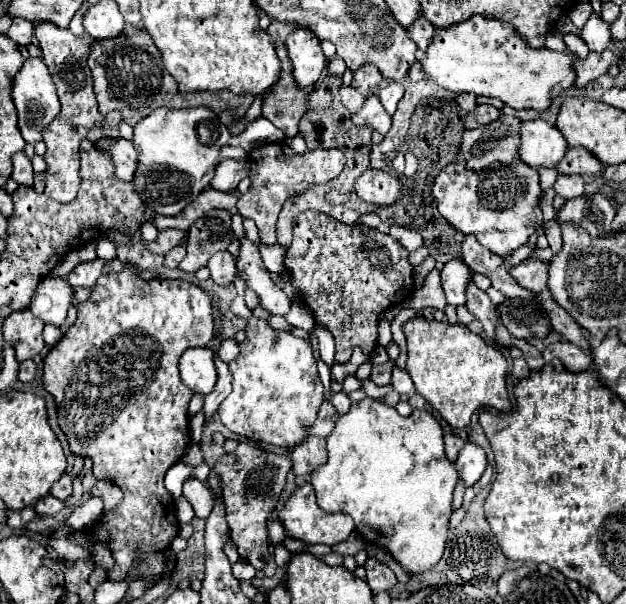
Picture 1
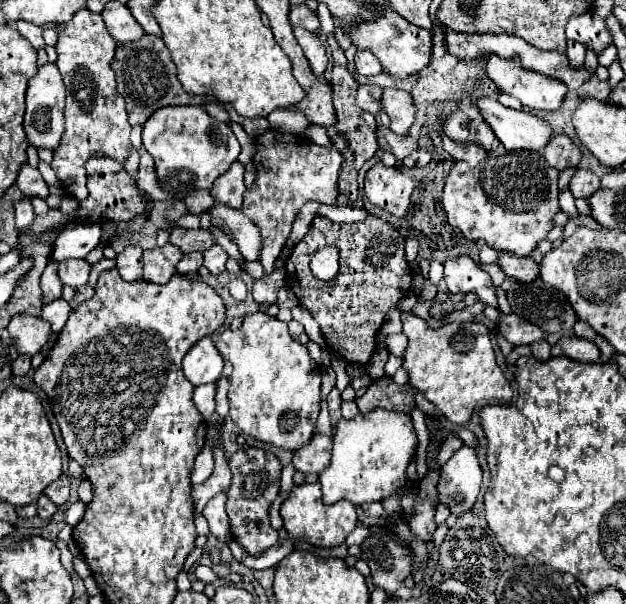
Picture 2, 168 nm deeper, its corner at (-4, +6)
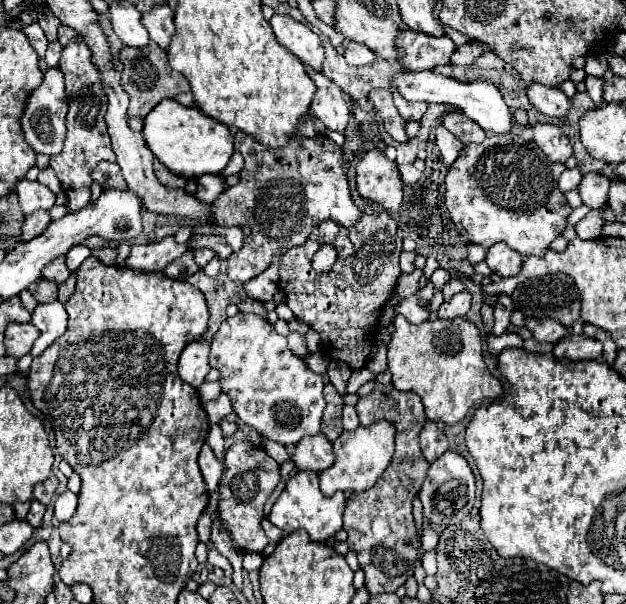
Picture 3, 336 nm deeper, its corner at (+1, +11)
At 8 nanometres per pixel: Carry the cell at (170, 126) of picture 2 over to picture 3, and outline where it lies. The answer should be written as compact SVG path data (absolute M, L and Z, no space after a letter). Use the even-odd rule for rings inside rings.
M164 99L144 119L144 139L156 159L172 173L196 179L204 173L220 173L234 153L234 137L226 125L208 119L196 107L184 107L174 99Z

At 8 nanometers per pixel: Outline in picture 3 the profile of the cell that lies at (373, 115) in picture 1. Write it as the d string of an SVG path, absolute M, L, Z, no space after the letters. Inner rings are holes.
M394 91L394 105L406 121L420 121L422 115L428 109L426 103L408 103L408 101L404 101L404 97L400 97L400 93L396 93L396 91Z

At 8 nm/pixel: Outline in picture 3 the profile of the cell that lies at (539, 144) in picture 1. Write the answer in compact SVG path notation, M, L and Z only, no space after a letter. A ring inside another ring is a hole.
M402 71L392 77L394 89L406 99L406 101L424 101L424 103L444 103L454 109L462 109L464 115L468 115L472 121L476 121L484 131L492 131L494 135L504 135L512 127L512 115L496 89L496 85L486 81L474 81L474 83L460 83L452 77L438 75L432 71Z

